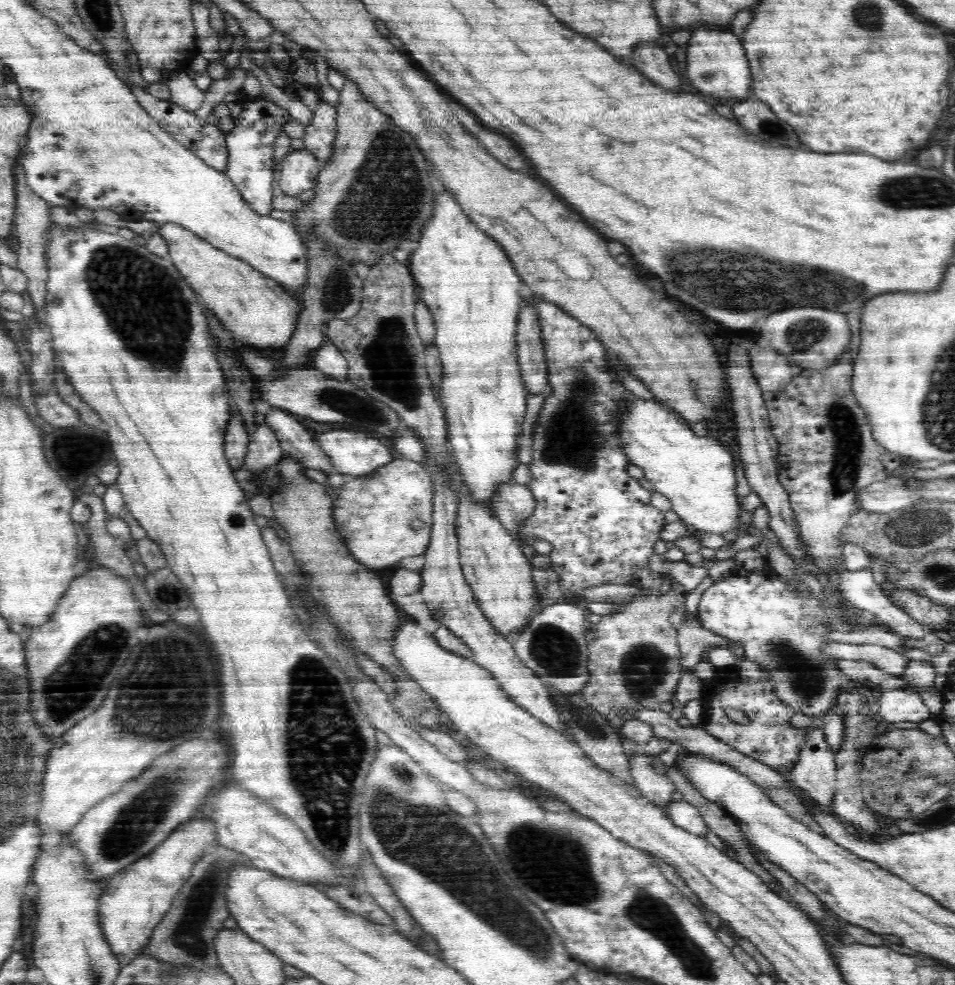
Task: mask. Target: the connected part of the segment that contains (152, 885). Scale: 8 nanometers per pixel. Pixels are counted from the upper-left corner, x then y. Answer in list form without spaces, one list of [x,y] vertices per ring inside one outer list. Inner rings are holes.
[[[192,820],[186,826],[178,826],[170,838],[166,837],[144,857],[128,864],[106,883],[100,898],[100,923],[105,940],[113,955],[122,965],[141,956],[140,950],[150,942],[155,925],[166,916],[174,896],[190,879],[192,866],[204,855],[207,846],[217,838],[216,826],[210,820]]]

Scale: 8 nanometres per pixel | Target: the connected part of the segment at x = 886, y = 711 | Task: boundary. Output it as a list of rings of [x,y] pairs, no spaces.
[[[912,690],[884,691],[877,699],[876,711],[886,722],[922,722],[933,718],[923,698]]]

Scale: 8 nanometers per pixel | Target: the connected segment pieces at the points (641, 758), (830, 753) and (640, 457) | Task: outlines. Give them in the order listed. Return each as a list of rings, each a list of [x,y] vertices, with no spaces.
[[[640,746],[638,752],[628,758],[635,787],[650,801],[668,812],[668,804],[670,804],[670,800],[674,799],[677,792],[674,784],[666,776],[654,773],[652,764],[658,764],[656,756],[646,756]]]
[[[809,728],[803,736],[799,760],[791,767],[792,787],[820,807],[831,807],[836,785],[836,764],[833,746],[826,741],[822,728]]]
[[[636,400],[631,406],[624,410],[616,423],[620,425],[620,440],[626,458],[631,464],[642,468],[646,478],[653,484],[653,490],[660,492],[670,499],[673,511],[686,524],[693,526],[704,534],[732,534],[741,530],[742,535],[747,528],[740,522],[740,500],[736,495],[736,471],[734,457],[730,450],[722,445],[720,441],[712,438],[704,438],[694,434],[691,427],[682,424],[681,421],[666,409],[662,409],[661,404],[656,402],[646,402],[646,400]]]

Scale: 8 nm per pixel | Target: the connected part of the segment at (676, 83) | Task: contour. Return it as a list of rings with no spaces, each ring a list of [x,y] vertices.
[[[656,44],[636,46],[636,54],[630,56],[630,64],[642,68],[642,72],[650,76],[650,80],[658,80],[658,84],[666,84],[666,88],[680,88],[680,78],[672,70],[666,52]]]

